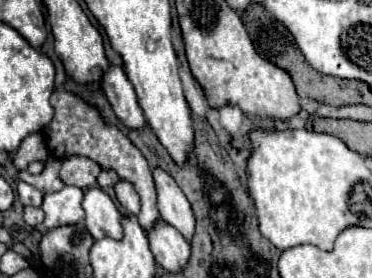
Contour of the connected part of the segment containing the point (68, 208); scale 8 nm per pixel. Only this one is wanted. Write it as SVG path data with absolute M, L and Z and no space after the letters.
M63 187L61 191L45 193L41 205L41 209L45 211L43 227L53 229L61 225L79 223L85 217L85 213L81 211L81 199L83 199L83 189L79 187Z

